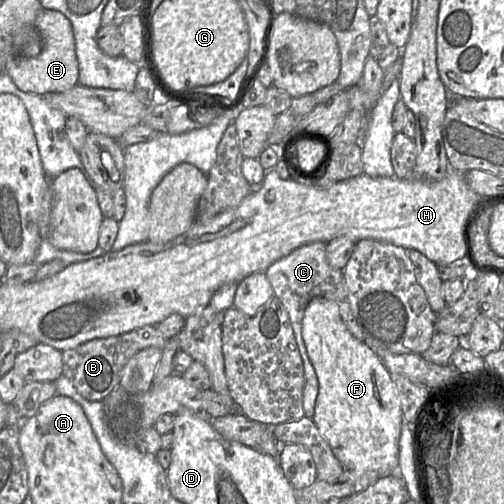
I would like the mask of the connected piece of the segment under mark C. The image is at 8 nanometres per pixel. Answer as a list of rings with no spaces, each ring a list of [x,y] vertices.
[[[321,241],[303,245],[287,256],[272,263],[265,271],[273,288],[274,295],[282,302],[293,327],[296,343],[303,361],[305,386],[303,391],[304,416],[313,419],[316,399],[319,393],[318,378],[312,365],[302,335],[302,323],[308,303],[315,297],[324,297],[335,302],[339,308],[342,320],[350,333],[364,342],[364,334],[358,325],[348,299],[343,270],[331,267],[326,258],[326,243]]]

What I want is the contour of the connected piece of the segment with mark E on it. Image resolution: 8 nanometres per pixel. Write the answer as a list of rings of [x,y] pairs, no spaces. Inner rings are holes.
[[[42,9],[35,25],[43,41],[42,52],[34,58],[12,57],[5,66],[5,73],[21,91],[31,94],[47,95],[73,88],[78,84],[78,61],[71,22],[59,11]]]

